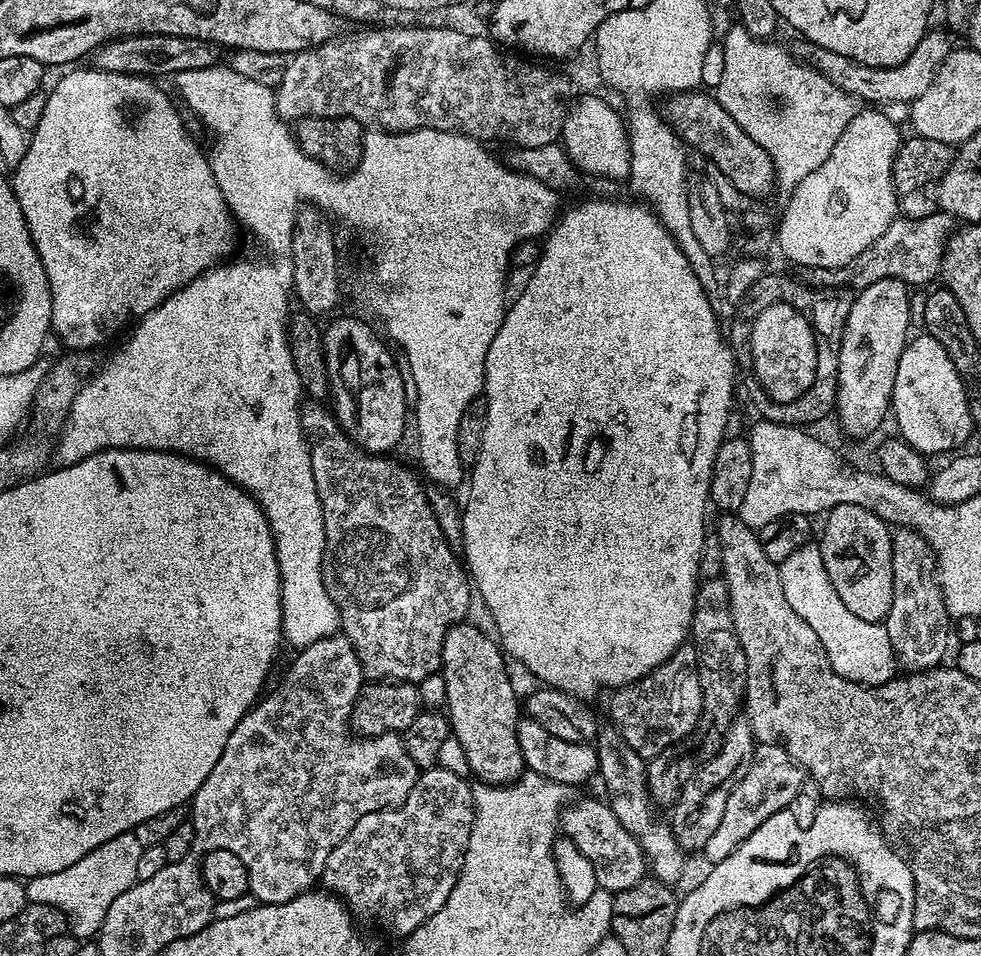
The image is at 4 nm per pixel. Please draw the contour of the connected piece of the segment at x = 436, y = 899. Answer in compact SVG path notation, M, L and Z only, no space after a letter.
M428 766L419 773L418 786L412 789L412 793L408 795L407 800L403 804L395 808L384 808L380 812L371 812L362 818L358 818L351 825L348 837L338 845L330 854L330 858L324 867L324 875L322 884L327 891L337 895L344 901L345 905L361 921L373 920L376 924L381 924L388 932L397 932L400 938L406 938L415 928L422 926L434 915L440 907L448 900L448 894L456 885L458 869L462 864L462 842L467 841L468 833L472 830L473 813L470 811L469 796L470 784L467 784L462 777L456 772L451 772L448 768L440 768L441 766Z

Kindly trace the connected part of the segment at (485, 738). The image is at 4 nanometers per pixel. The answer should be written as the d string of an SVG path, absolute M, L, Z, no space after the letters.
M468 623L455 624L444 639L442 677L452 732L464 751L469 770L480 779L477 781L485 785L511 784L526 771L524 755L516 737L522 704L516 701L516 688L508 677L508 668L504 665L506 656L499 643Z

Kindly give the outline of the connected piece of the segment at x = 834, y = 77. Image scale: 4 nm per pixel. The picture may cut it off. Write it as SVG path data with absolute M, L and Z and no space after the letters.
M926 38L921 40L920 47L915 49L907 62L896 67L866 66L859 64L856 60L849 60L842 54L831 52L825 48L817 48L816 45L807 42L801 43L799 55L807 58L812 67L818 69L823 76L830 78L830 82L834 82L834 86L843 88L845 92L851 92L861 101L866 100L865 103L905 102L905 104L911 104L922 96L925 89L936 80L939 67L947 56L945 48L934 44L930 45L929 42L930 40Z

